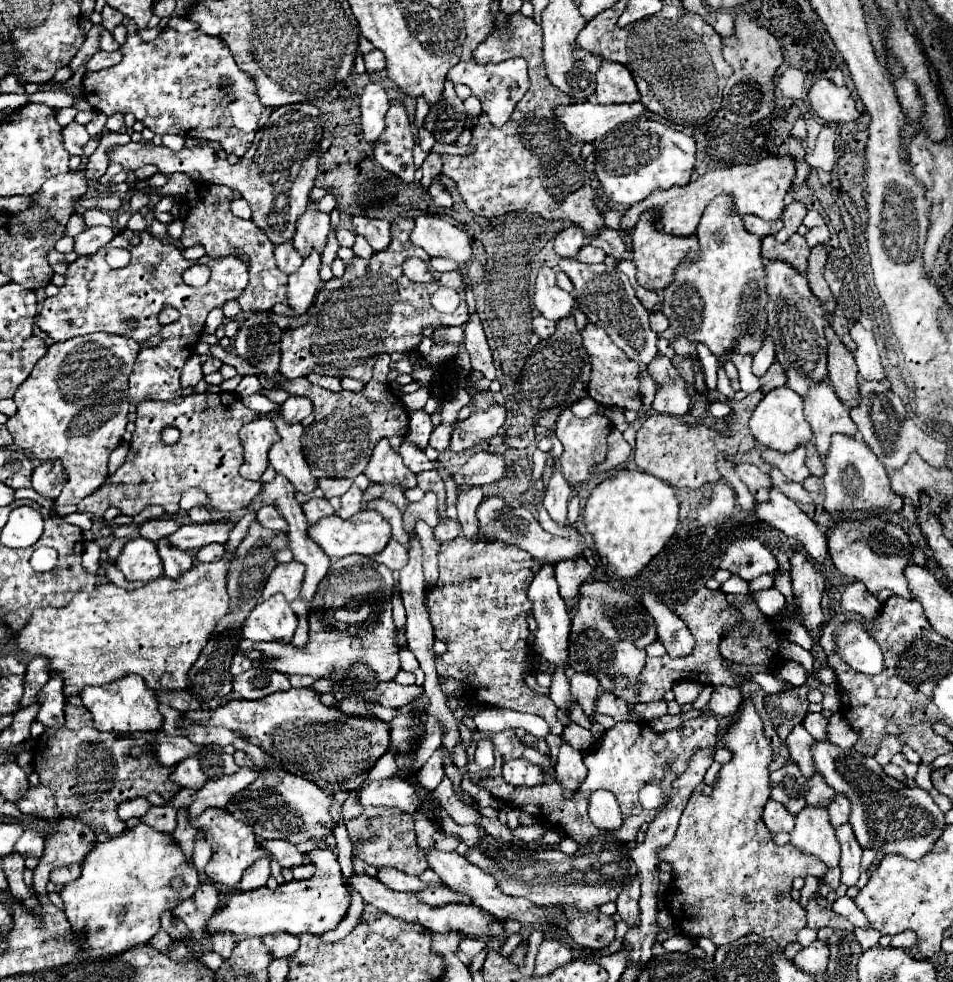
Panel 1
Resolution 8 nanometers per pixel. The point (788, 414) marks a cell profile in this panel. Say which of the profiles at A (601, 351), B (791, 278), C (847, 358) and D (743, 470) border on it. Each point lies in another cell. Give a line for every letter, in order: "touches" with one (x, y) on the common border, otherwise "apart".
A: apart
B: touches (794, 391)
C: apart
D: apart

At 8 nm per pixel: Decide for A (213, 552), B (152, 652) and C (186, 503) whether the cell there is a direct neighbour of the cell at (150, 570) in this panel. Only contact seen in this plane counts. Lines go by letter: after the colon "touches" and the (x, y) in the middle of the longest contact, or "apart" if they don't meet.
A: apart
B: touches (155, 577)
C: apart

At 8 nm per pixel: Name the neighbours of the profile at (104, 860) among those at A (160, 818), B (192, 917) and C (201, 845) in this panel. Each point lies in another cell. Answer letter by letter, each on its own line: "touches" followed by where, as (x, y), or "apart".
A: touches (155, 828)
B: touches (186, 898)
C: touches (195, 867)

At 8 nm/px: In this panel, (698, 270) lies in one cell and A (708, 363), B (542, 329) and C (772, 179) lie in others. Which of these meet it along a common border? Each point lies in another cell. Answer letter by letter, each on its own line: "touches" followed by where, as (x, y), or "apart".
A: touches (708, 348)
B: apart
C: touches (711, 201)

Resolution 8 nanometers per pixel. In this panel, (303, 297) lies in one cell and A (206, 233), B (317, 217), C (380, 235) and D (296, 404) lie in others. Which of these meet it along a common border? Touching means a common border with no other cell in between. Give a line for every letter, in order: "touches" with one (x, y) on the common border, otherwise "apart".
A: touches (286, 290)
B: touches (310, 250)
C: apart
D: apart

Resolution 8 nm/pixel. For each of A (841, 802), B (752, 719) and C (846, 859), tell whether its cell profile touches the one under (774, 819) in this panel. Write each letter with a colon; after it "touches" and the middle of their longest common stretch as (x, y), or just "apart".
A: apart
B: touches (763, 819)
C: apart

